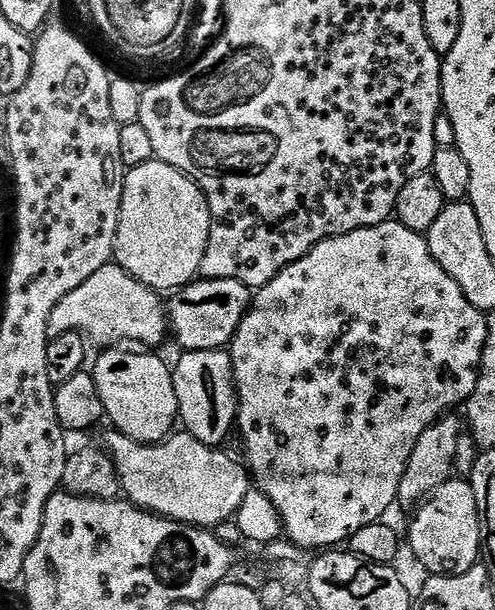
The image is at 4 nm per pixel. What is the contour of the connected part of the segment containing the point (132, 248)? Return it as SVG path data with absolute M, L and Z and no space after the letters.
M156 160L134 166L126 173L117 229L115 262L135 280L158 292L176 292L182 286L188 286L201 273L203 252L207 252L210 232L211 212L205 194L186 174Z

